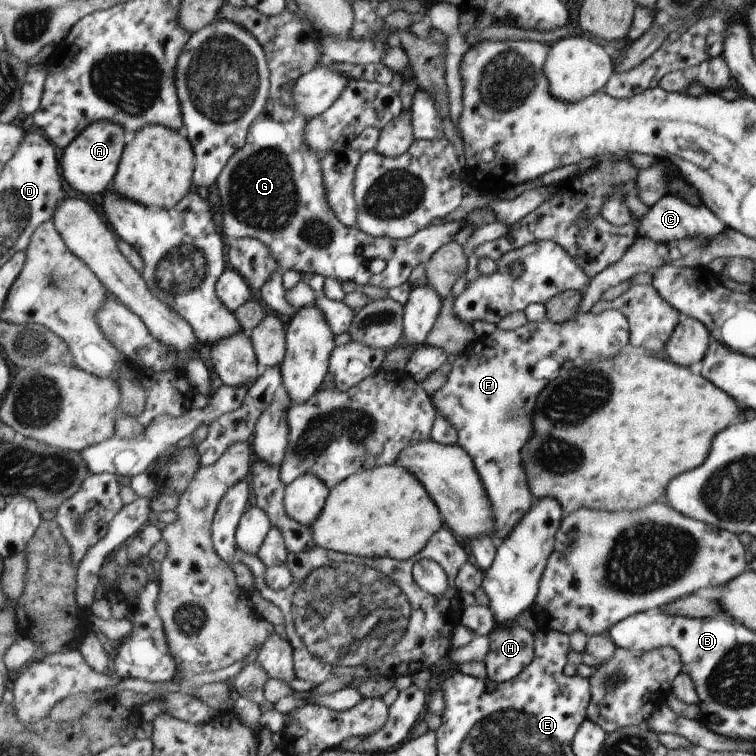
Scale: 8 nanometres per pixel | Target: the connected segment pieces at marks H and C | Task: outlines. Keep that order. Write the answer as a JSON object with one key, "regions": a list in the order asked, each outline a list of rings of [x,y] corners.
{"regions":[[[[519,624],[495,625],[487,634],[486,678],[493,682],[511,680],[533,658],[533,635]]],[[[663,195],[650,209],[635,220],[635,230],[637,236],[649,238],[657,244],[667,244],[682,238],[693,238],[693,236],[705,236],[705,238],[715,238],[717,234],[723,232],[724,224],[705,206],[691,206],[676,195]]]]}

